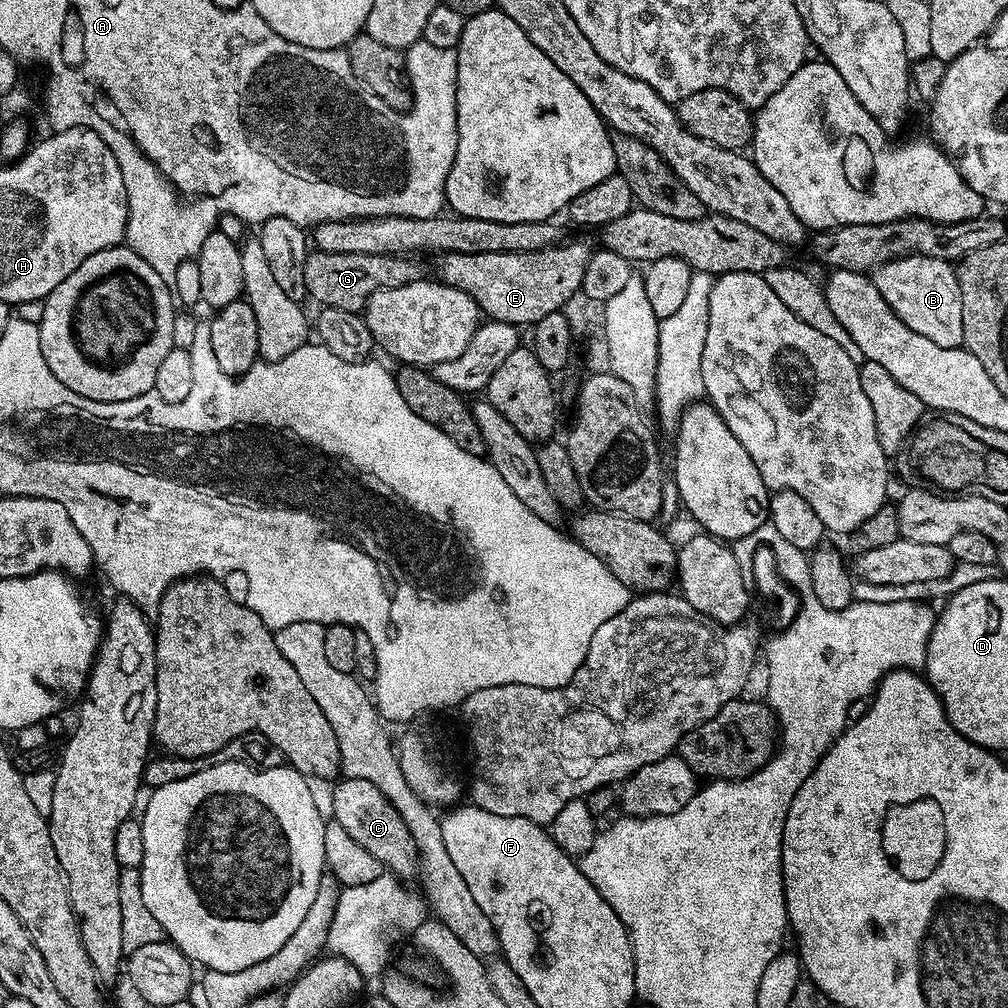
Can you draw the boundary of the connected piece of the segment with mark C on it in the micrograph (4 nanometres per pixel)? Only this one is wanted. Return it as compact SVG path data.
M344 776L335 781L334 787L331 815L345 828L346 834L350 834L350 838L354 838L354 842L369 854L374 854L380 865L396 879L411 881L410 878L419 871L417 847L414 838L410 837L410 830L406 828L406 822L402 820L402 814L390 806L386 794L363 778Z

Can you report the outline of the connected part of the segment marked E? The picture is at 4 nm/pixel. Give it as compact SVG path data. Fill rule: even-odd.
M572 240L544 248L540 252L499 252L498 254L458 254L435 257L439 283L462 290L474 298L489 321L531 326L546 314L561 311L572 295L581 291L583 274L594 248L584 240Z

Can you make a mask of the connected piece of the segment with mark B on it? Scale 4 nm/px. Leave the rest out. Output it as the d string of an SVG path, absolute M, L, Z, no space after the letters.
M904 256L882 265L874 273L878 294L922 338L930 338L943 348L959 348L964 343L962 334L962 298L956 281L956 268L947 260L925 256Z

